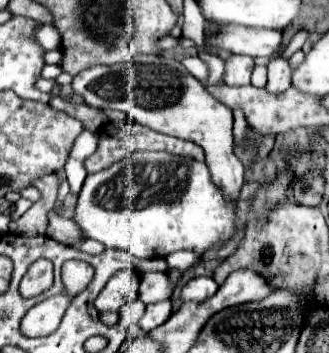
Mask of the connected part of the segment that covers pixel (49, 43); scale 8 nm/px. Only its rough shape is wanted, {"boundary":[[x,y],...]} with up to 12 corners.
{"boundary":[[41,25],[35,39],[45,49],[59,49],[61,37],[53,25]]}

